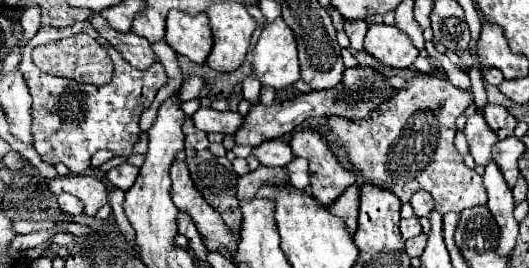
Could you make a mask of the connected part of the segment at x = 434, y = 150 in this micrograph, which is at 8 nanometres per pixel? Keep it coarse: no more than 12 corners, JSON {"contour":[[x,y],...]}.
{"contour":[[414,77],[372,117],[328,117],[364,179],[446,215],[486,205],[454,147],[472,93]]}

